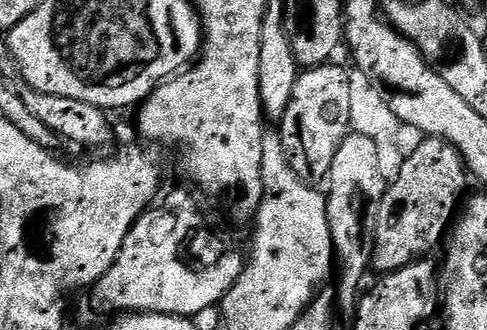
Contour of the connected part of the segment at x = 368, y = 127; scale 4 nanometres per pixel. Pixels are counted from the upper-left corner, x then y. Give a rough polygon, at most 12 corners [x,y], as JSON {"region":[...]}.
{"region":[[353,67],[349,129],[370,138],[386,183],[425,140]]}

